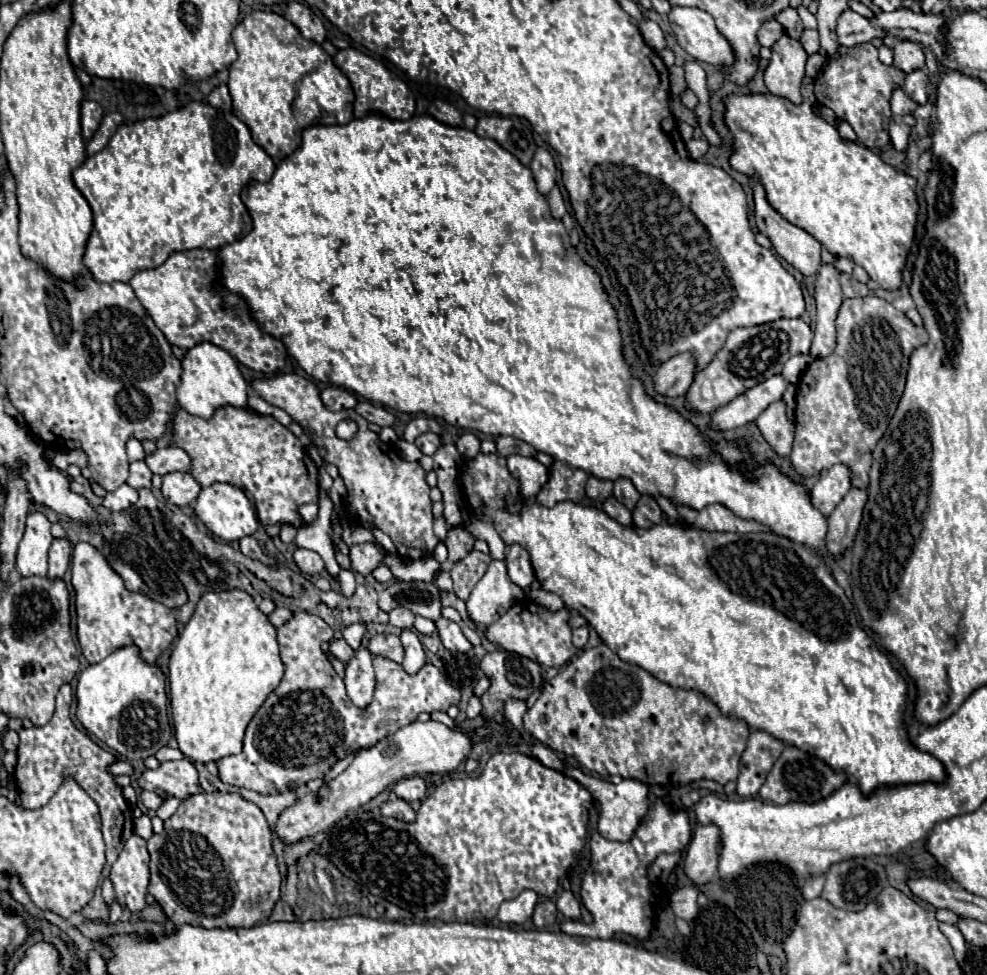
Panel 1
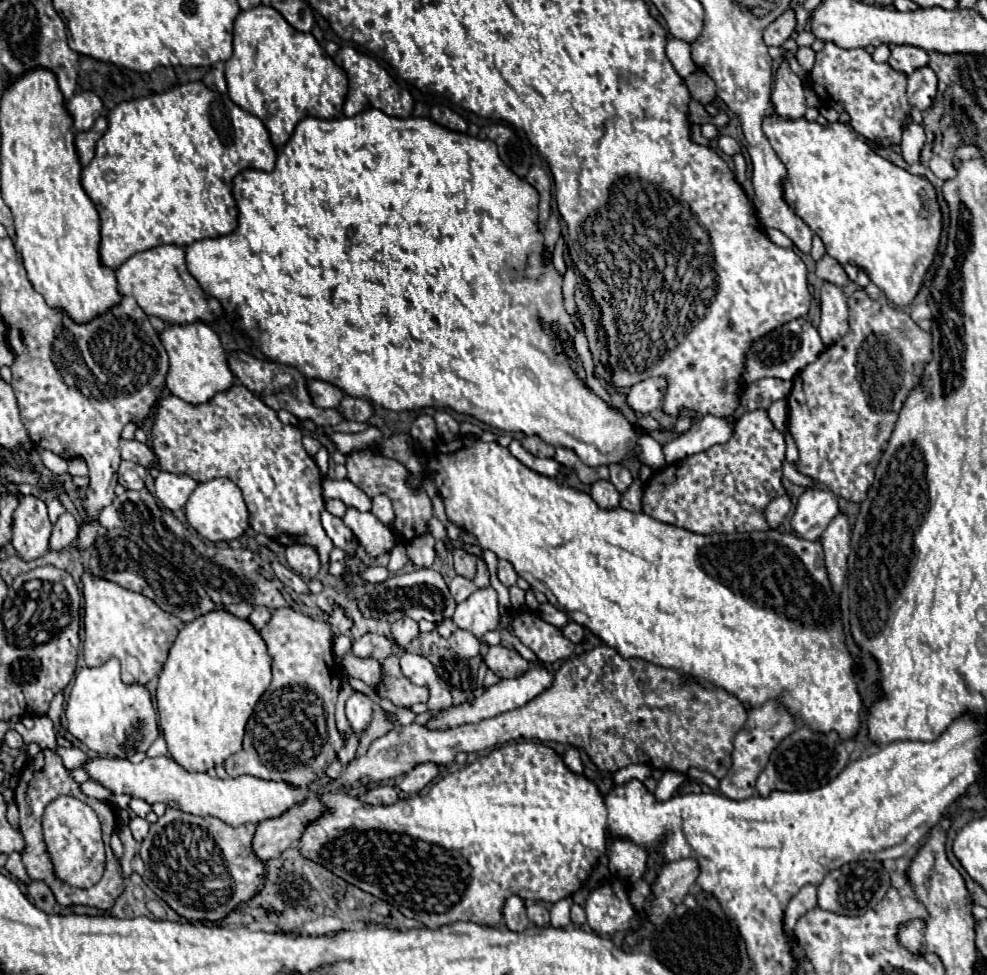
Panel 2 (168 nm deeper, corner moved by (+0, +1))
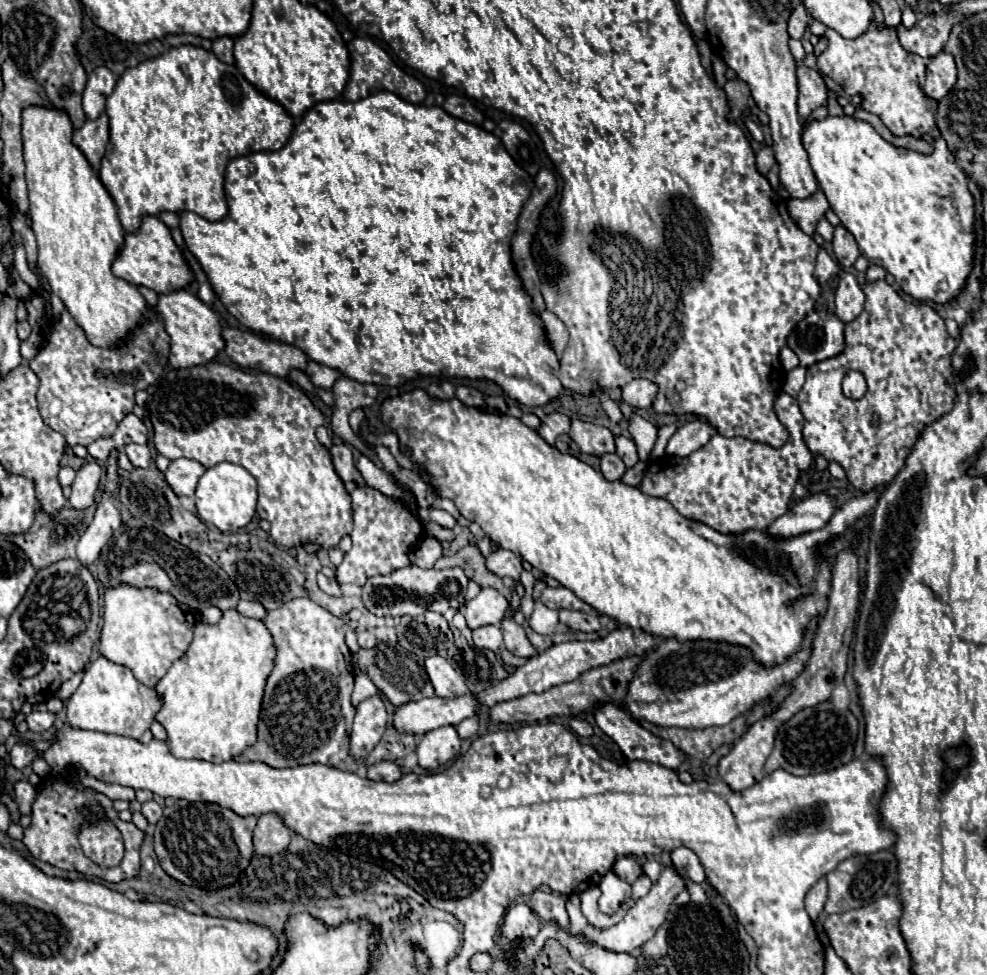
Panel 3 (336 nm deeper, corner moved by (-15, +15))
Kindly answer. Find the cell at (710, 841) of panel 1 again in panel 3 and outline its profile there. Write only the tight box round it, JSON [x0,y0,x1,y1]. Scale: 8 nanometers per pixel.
[596,867,684,953]

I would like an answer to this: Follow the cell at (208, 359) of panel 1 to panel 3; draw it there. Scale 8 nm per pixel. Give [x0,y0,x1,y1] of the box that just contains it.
[156,289,224,367]

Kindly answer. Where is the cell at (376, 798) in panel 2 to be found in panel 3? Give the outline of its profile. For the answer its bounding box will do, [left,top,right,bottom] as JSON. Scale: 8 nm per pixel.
[368,761,402,781]

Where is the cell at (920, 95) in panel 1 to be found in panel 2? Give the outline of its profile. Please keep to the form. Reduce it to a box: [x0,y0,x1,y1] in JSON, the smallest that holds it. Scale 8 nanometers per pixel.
[907,67,937,111]

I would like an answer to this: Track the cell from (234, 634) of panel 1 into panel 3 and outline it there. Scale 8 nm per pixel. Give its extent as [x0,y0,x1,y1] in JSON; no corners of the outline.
[156,609,276,763]

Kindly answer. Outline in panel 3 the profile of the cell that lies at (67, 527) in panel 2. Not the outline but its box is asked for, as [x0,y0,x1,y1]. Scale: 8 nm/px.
[70,461,102,509]

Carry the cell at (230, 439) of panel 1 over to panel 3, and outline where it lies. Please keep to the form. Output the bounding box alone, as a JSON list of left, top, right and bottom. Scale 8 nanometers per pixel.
[146,361,352,549]

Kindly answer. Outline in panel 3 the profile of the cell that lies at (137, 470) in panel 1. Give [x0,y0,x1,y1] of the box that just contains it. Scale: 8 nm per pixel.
[124,443,150,469]

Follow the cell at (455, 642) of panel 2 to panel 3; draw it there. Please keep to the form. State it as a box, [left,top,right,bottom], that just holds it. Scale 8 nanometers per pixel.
[472,625,502,651]

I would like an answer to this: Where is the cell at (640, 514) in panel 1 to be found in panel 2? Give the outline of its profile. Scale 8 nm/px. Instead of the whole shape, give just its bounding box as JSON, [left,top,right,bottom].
[621,479,643,513]

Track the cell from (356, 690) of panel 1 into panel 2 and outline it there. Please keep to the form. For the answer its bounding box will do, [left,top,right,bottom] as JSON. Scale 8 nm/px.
[345,693,373,733]

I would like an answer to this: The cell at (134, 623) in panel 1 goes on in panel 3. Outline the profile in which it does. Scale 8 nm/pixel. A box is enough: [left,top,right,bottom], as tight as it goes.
[100,585,194,687]

